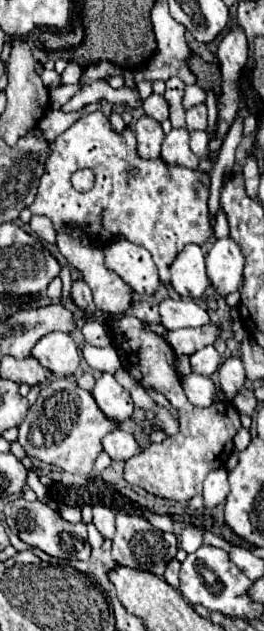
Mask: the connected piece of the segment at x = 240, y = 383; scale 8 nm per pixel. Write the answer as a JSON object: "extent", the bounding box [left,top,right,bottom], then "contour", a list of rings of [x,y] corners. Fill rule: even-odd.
{"extent":[219,357,245,399],"contour":[[[227,357],[219,367],[219,391],[225,399],[233,399],[245,387],[245,369],[239,357]]]}

